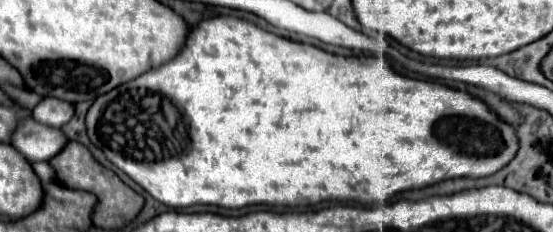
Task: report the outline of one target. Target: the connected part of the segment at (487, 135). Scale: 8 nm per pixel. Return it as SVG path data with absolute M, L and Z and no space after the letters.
M212 17L200 21L196 27L188 29L184 47L178 55L148 73L122 83L114 91L100 95L86 113L86 129L90 141L102 149L104 157L124 171L132 181L136 181L144 191L148 191L156 201L168 207L188 207L188 205L218 205L228 209L240 209L246 205L316 205L320 201L360 201L360 203L382 203L398 191L422 189L426 185L452 179L452 177L486 177L502 169L518 149L518 139L514 139L514 127L500 121L480 99L474 99L462 91L452 91L444 85L408 79L390 69L382 57L338 57L326 53L314 45L294 43L290 39L278 37L262 27L238 19L238 17Z

